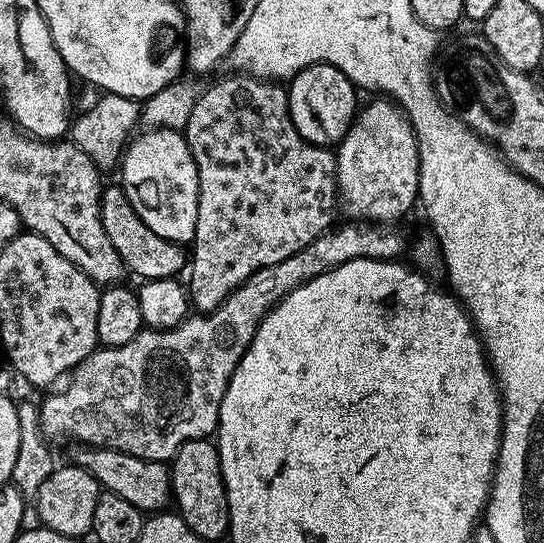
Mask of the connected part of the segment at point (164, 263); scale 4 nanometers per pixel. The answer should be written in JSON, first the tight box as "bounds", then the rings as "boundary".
{"bounds":[100,185,186,280],"boundary":[[[119,185],[105,186],[100,197],[100,224],[104,227],[104,235],[110,239],[110,245],[118,253],[129,272],[140,275],[141,280],[170,279],[179,276],[186,267],[186,251],[179,243],[158,237],[154,229],[150,229],[140,220],[138,213],[126,201],[124,191]]]}

